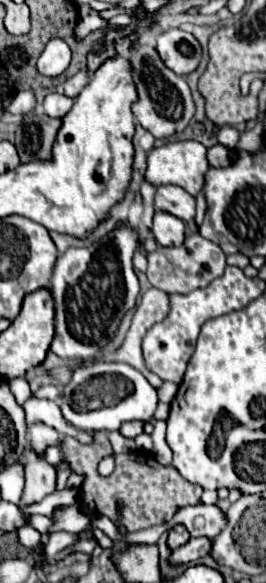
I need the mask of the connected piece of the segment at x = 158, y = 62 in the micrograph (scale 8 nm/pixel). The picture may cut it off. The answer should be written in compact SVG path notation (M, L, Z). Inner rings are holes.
M141 44L137 50L133 50L131 64L133 64L133 82L137 84L139 90L139 100L133 104L133 114L137 122L159 140L183 132L189 126L191 118L195 116L191 88L187 86L185 78L171 72L151 46Z

